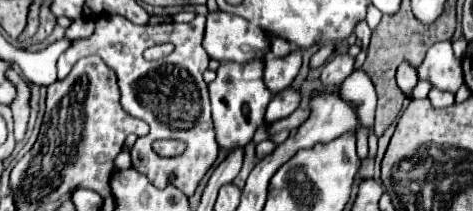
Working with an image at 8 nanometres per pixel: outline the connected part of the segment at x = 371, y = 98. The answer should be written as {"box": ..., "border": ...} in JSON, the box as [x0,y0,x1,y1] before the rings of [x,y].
{"box":[341,69,377,158],"border":[[[355,69],[341,85],[341,97],[357,107],[357,117],[361,121],[361,125],[371,127],[371,135],[369,135],[368,156],[374,158],[377,153],[377,141],[373,135],[373,115],[375,115],[375,105],[377,105],[377,95],[373,89],[371,79],[367,77],[367,73],[363,69]]]}

